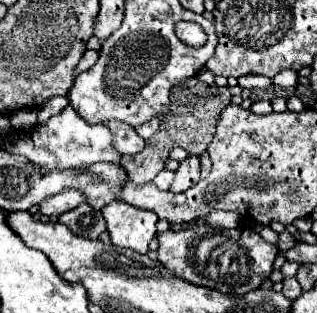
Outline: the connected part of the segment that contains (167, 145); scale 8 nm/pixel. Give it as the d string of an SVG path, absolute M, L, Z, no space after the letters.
M192 76L192 80L184 80L184 84L178 84L176 88L172 88L172 96L170 96L170 112L168 116L162 120L160 130L146 142L146 148L142 152L138 152L136 156L122 156L120 166L126 170L128 178L134 184L146 184L152 182L154 176L164 170L164 164L170 156L170 150L180 146L190 154L204 154L206 146L210 144L216 124L220 120L222 110L230 104L230 90L226 88L218 88L218 86L208 86L204 82L200 82L196 76Z

